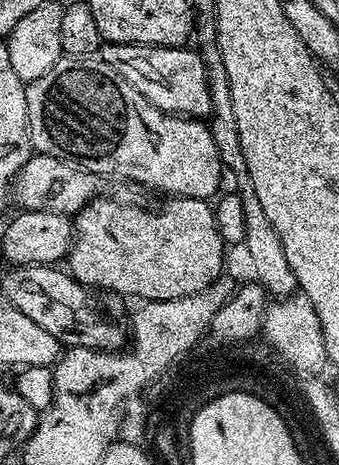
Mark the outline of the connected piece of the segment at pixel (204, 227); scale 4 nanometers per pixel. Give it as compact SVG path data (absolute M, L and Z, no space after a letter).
M97 197L91 199L82 210L77 211L74 216L74 242L71 251L66 256L66 267L77 284L83 285L89 289L96 287L105 287L108 291L117 291L120 295L133 295L136 301L151 301L153 299L177 299L187 295L197 295L202 293L212 282L221 278L224 267L224 250L226 244L224 239L218 233L216 225L216 212L213 204L207 199L185 199L183 197L165 198L165 203L157 211L151 211L148 207L135 207L132 203L123 203L120 199L103 199Z

